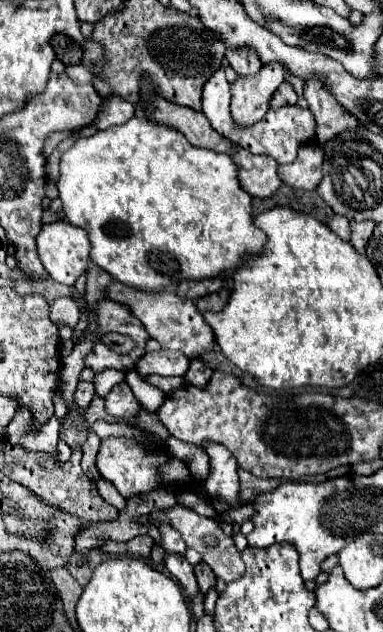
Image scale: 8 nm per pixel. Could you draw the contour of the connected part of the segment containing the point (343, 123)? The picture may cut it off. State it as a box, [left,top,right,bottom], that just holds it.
[303,79,357,143]

